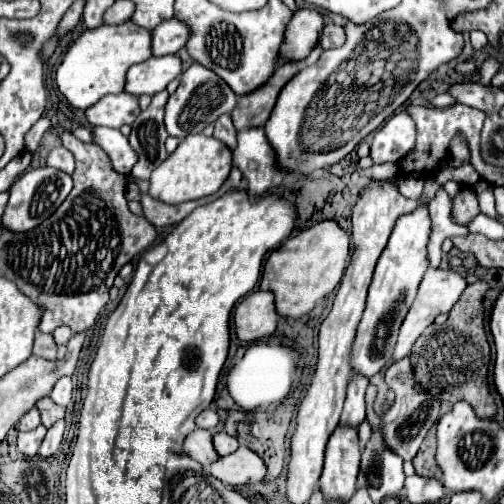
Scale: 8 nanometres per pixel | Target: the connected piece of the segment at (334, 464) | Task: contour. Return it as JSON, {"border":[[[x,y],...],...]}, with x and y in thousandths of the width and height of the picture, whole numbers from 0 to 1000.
{"border":[[[669,845],[645,889],[645,921],[633,964],[645,988],[688,996],[704,980],[712,937],[712,861],[704,845]]]}

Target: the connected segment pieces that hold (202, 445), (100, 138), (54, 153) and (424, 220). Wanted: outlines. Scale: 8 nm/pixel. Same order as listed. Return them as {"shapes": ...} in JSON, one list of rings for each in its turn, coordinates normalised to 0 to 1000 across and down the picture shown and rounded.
{"shapes":[[[[391,849],[379,865],[371,865],[367,897],[379,909],[387,909],[395,921],[403,921],[403,929],[415,929],[423,917],[435,913],[435,901],[427,897],[427,885],[423,885],[423,861],[399,849]]],[[[185,254],[185,282],[196,286],[200,294],[216,310],[220,310],[220,321],[228,329],[228,341],[236,345],[260,345],[264,329],[272,325],[276,310],[272,302],[260,294],[252,270],[244,270],[236,258],[224,258],[224,254]]],[[[113,290],[113,294],[105,294],[105,298],[97,302],[93,325],[105,329],[105,333],[125,337],[125,341],[133,341],[133,345],[145,345],[145,341],[149,341],[145,306],[141,306],[133,294],[125,294],[125,290]]],[[[831,389],[827,401],[831,409],[819,421],[792,429],[792,437],[784,440],[776,472],[744,528],[740,560],[732,567],[732,587],[728,587],[728,611],[720,619],[720,631],[704,667],[704,690],[696,694],[700,738],[716,738],[732,750],[772,722],[800,631],[808,627],[827,587],[839,544],[851,532],[847,484],[851,484],[859,448],[855,448],[855,429],[851,429],[851,405],[839,397],[839,389]]]]}

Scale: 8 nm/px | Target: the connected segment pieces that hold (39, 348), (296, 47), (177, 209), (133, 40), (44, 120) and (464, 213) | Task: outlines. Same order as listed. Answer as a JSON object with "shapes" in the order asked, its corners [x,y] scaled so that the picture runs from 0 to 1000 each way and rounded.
{"shapes":[[[[73,659],[69,663],[69,683],[65,683],[65,702],[69,706],[81,706],[89,714],[113,714],[109,698],[113,698],[113,687],[105,679],[105,667],[101,663],[85,663],[85,659]]],[[[597,16],[581,28],[569,60],[565,87],[554,111],[554,131],[565,123],[597,123],[613,111],[621,91],[633,83],[633,67],[641,60],[641,32],[621,16]]],[[[292,385],[280,389],[280,405],[284,405],[284,417],[288,417],[288,433],[312,448],[312,452],[323,452],[323,448],[347,448],[355,444],[363,433],[371,433],[391,409],[403,409],[411,401],[419,401],[423,389],[411,389],[411,393],[399,393],[399,397],[387,397],[387,401],[363,401],[363,405],[327,405],[327,401],[315,401]]],[[[252,40],[236,52],[196,52],[169,60],[133,99],[113,135],[113,171],[141,210],[173,218],[208,187],[240,187],[248,179],[248,151],[264,127],[300,115],[300,63]]],[[[91,230],[81,232],[65,254],[50,270],[50,296],[62,304],[77,292],[87,264],[99,254],[99,236]]],[[[911,369],[911,381],[899,393],[899,413],[895,413],[895,433],[903,444],[927,448],[946,425],[950,425],[950,397],[946,397],[946,381],[938,377],[938,369]]]]}

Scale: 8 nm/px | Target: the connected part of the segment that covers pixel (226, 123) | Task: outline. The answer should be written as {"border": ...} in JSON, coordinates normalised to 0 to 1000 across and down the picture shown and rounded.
{"border":[[[442,226],[431,242],[427,242],[427,274],[435,274],[442,286],[450,286],[458,298],[470,290],[470,258],[458,242],[458,226]]]}

